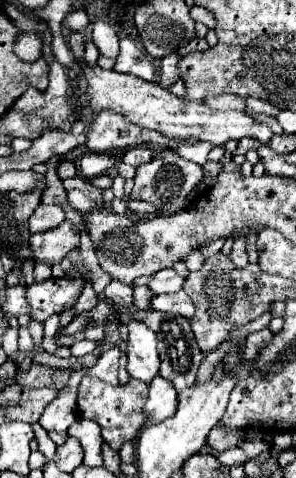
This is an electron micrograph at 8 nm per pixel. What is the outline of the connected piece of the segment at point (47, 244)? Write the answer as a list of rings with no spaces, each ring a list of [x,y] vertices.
[[[65,220],[61,226],[53,228],[53,232],[31,234],[29,246],[33,250],[31,262],[45,262],[49,266],[61,264],[67,252],[79,246],[79,232],[75,232]]]

